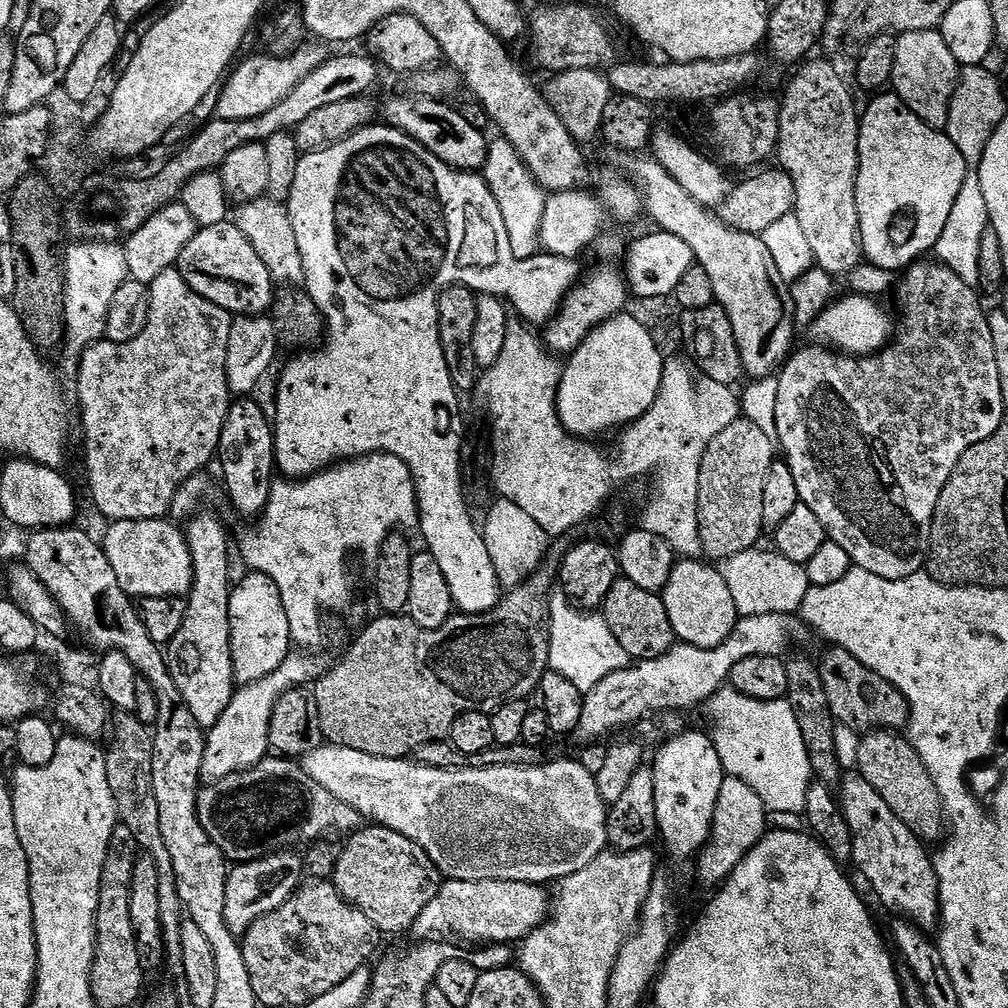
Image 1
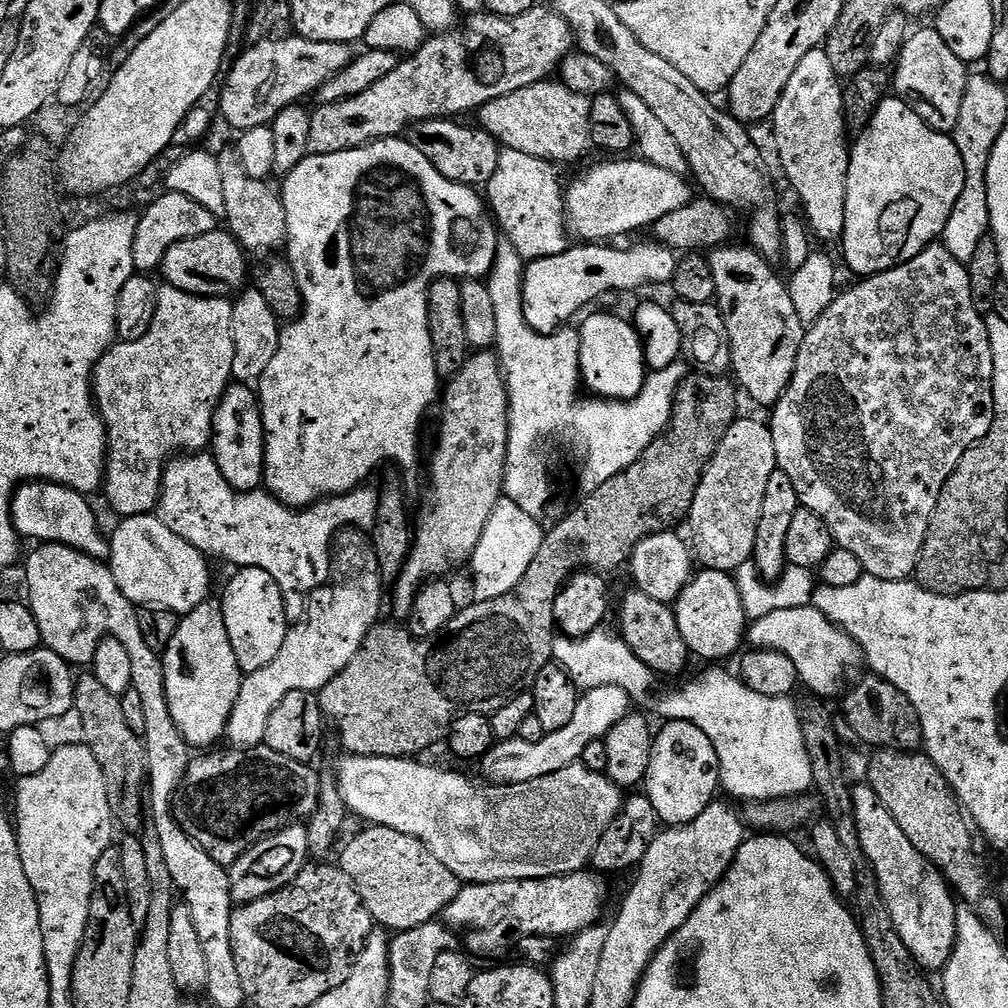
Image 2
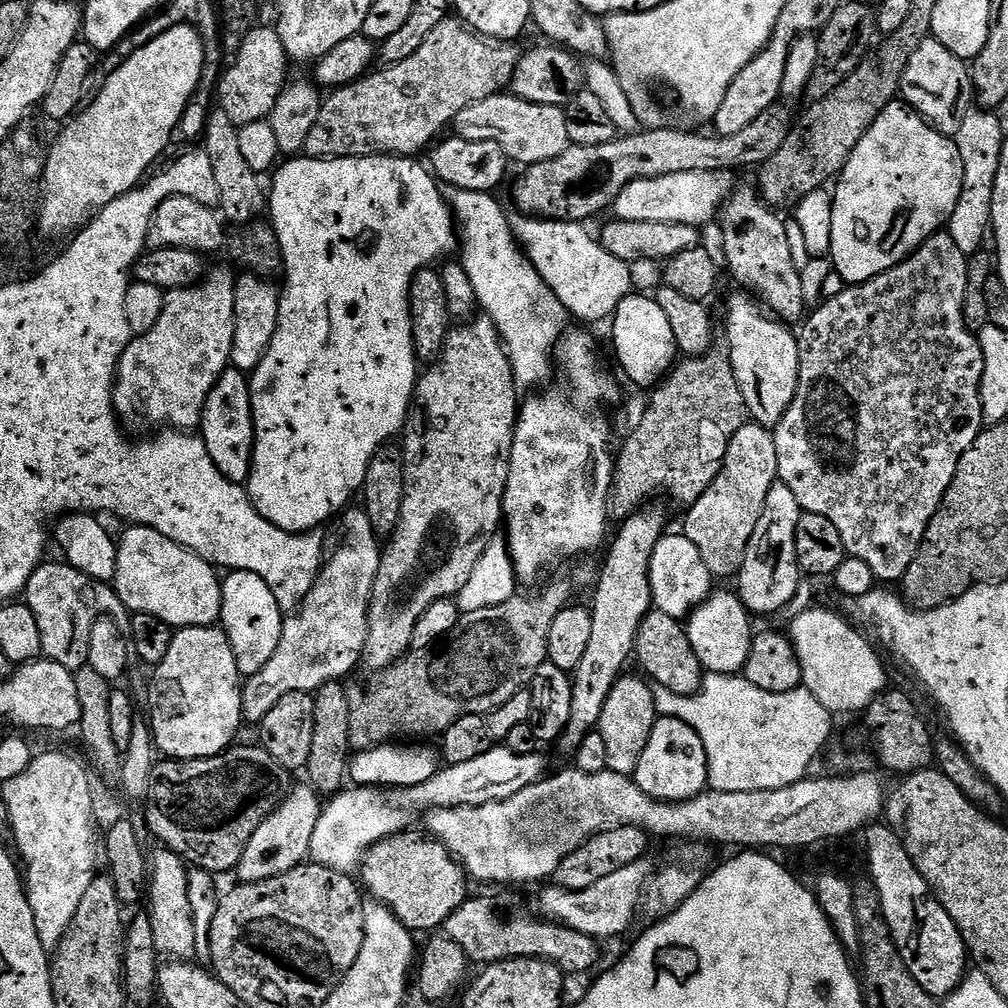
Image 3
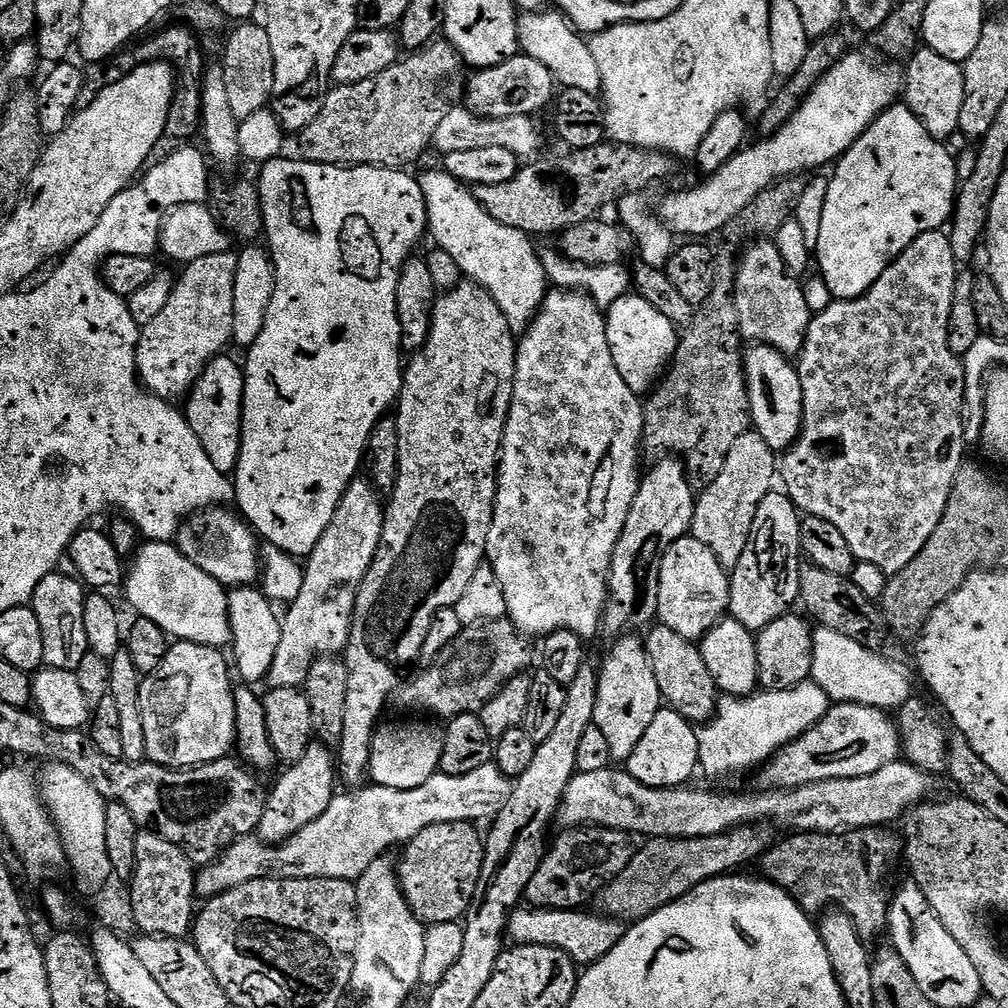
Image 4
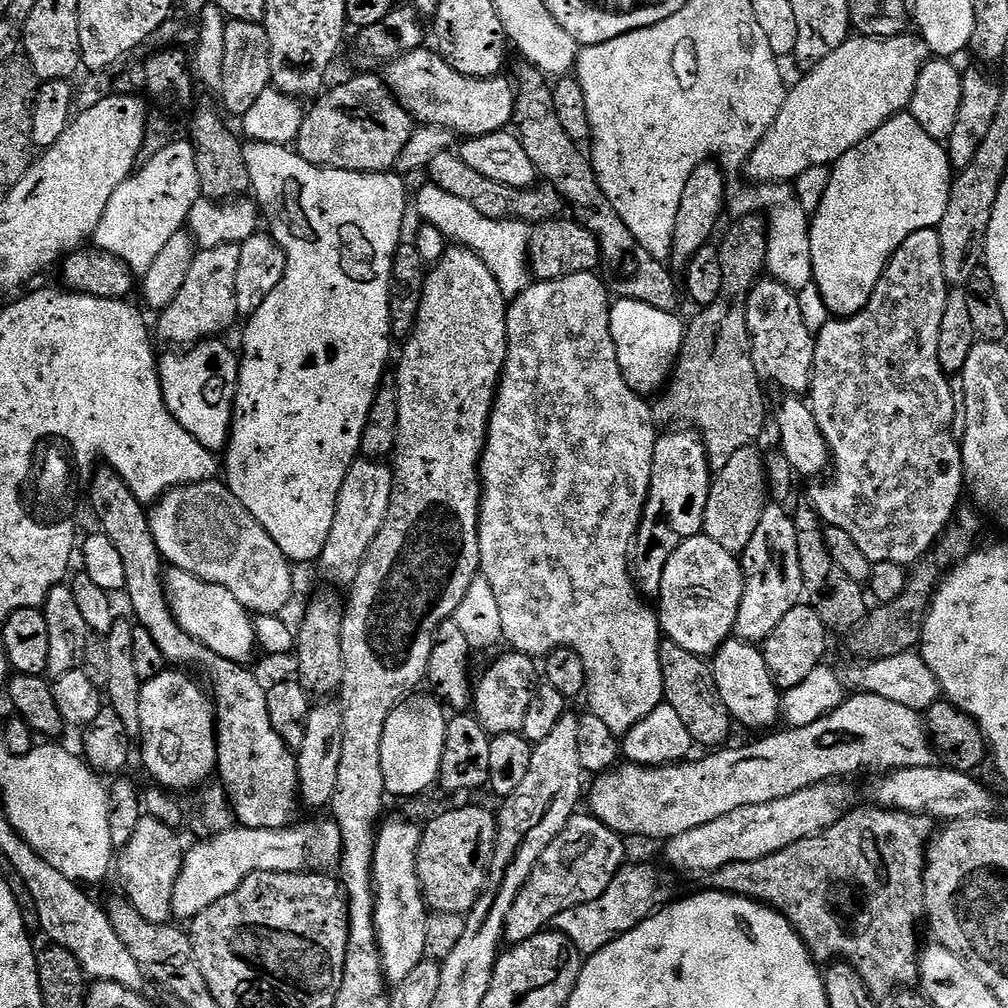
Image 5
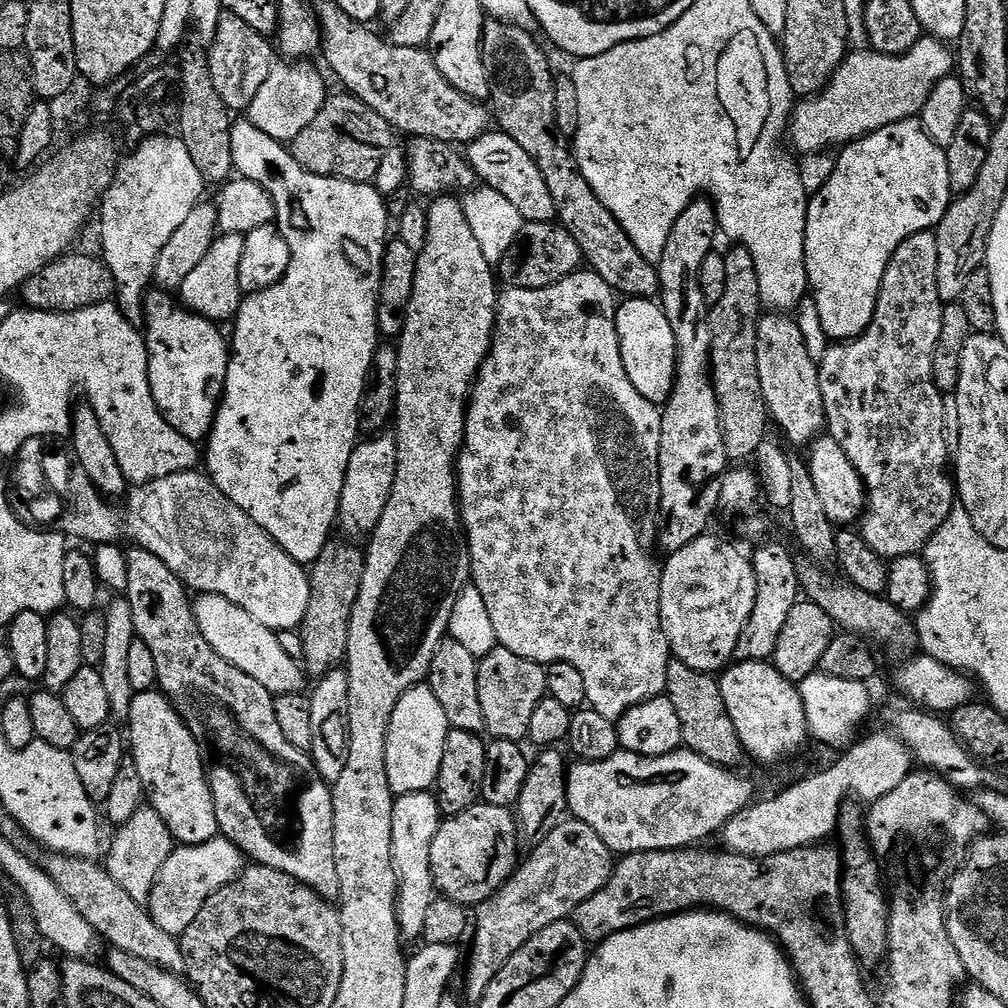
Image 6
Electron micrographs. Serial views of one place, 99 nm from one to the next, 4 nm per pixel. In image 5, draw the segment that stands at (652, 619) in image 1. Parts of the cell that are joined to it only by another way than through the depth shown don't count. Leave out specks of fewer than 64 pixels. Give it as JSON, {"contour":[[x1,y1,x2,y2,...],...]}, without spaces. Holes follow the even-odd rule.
{"contour":[[667,638,660,641,660,661,662,662,662,686,664,703,668,704,682,718,686,730,690,730,693,745,704,747,704,750,719,750,729,743,728,735,734,729,734,721,726,710,726,702,718,694,714,682,711,663,705,657,690,654,682,650,678,642]]}

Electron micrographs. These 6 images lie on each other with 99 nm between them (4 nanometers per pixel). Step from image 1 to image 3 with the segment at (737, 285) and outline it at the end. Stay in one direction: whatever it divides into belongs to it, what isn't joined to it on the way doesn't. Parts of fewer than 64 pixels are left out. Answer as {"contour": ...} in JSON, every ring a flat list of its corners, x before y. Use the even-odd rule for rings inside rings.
{"contour":[[736,290,728,300,728,349,738,390,742,390,745,413,766,429,775,429,794,402,798,390,800,342,791,327,774,319,745,291]]}

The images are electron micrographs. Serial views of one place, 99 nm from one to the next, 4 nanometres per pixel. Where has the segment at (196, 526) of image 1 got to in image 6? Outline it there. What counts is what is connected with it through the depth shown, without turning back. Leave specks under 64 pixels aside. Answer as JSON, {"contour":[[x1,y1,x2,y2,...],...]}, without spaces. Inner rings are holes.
{"contour":[[159,690,137,692,126,721,130,760,142,778,147,803,166,822,177,845,205,844,220,836,212,786,194,734]]}

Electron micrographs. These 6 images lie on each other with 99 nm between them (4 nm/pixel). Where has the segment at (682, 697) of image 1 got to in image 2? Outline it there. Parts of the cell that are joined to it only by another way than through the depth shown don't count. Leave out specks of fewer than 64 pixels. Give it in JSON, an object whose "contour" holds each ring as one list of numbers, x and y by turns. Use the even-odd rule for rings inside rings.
{"contour":[[795,608,794,610,774,610,774,614,766,614,766,618,751,621,746,628,746,640,752,648,769,648,775,652,784,652,790,662,794,662,794,670,798,670,800,684,808,687,811,695,819,698,832,696,841,691,840,683,844,680,844,671,852,668,862,660,860,647,848,637,836,624,831,624,817,608],[598,686,584,692,578,706,574,706,570,723,562,726,562,730,545,732,542,742,522,742,517,738,493,743,492,749,479,761,478,767,484,775,481,777,490,784,521,784,534,782,534,778,546,778,546,774,558,774,558,770,577,763,592,740,603,740,623,716,629,715,628,704,630,697,618,686]]}

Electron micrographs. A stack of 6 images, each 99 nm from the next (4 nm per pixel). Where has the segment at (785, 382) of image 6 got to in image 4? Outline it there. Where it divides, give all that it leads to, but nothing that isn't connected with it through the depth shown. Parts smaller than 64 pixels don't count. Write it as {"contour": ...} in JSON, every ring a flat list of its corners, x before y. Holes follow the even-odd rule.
{"contour":[[775,239,753,240,745,248,748,249,739,253,736,266,740,335,745,341,766,344,789,358,799,357,814,315,806,304,804,285,789,270]]}

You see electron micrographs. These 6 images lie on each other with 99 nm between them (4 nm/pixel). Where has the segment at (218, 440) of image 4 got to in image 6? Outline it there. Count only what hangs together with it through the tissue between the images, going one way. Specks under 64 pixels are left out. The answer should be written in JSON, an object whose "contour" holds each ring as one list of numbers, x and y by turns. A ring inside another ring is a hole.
{"contour":[[152,290,144,301,143,315,148,316,148,332,143,333,148,345,150,390,158,410,182,434,193,442,204,442,212,430,220,399,224,396,230,359,230,344,220,333,221,325,190,312,167,291]]}

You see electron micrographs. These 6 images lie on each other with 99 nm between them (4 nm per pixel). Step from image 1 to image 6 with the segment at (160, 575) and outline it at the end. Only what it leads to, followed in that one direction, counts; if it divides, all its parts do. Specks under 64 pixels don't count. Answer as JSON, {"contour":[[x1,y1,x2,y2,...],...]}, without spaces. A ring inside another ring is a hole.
{"contour":[[200,594,195,597,194,611,198,630,202,630,202,638,210,642,213,650,222,654,226,662,238,666,238,670,250,674,254,682,262,682,262,686,266,686,273,697,295,696,305,691,306,673,297,657,280,644,277,633,262,626,262,622,254,622,246,610,234,606,234,602,221,596]]}

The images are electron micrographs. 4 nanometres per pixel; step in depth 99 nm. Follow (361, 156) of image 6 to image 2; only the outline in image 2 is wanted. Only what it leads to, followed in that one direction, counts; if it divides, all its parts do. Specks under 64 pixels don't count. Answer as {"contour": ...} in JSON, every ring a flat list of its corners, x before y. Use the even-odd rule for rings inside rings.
{"contour":[[548,6,507,18,472,14,465,20,458,30,429,35,419,50,401,59,400,65,370,90,354,94,346,102,319,105,312,112,309,153,338,154,374,140,399,137,423,120,475,113,494,98,545,83,574,48,570,26]]}

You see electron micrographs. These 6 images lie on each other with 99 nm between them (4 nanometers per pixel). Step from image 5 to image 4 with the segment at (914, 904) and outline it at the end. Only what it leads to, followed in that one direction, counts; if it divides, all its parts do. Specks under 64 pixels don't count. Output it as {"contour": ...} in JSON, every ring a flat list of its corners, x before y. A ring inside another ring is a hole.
{"contour":[[881,826,878,828,854,828,847,832,792,832,785,840,777,839,772,847,760,857,758,868,761,868,763,879,771,880,777,884,782,890,786,890,798,902,798,906,806,913,820,914,829,906,839,908,844,915,852,919,853,926,856,927,856,933,862,938,868,936,884,936,888,926,888,906,890,903,890,888,888,892,888,879,892,876,892,871,896,868,896,863,901,863,902,860,902,840,899,835,896,836,887,827]]}

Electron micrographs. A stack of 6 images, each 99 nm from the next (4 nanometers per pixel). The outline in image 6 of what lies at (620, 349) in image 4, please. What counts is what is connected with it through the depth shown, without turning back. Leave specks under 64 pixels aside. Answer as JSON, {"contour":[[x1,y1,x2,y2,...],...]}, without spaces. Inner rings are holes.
{"contour":[[625,299,616,309,616,329,622,350,622,366,630,382,634,382,634,390,638,390,638,394,642,394,646,402,657,406,667,404,672,388,676,384,676,343,674,342,674,330,670,330,670,322,666,318,663,307,655,299]]}

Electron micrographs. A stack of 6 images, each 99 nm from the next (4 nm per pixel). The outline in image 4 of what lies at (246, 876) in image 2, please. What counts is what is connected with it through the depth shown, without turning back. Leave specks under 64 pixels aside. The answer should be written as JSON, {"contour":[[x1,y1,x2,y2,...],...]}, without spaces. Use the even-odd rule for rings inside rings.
{"contour":[[312,743,298,762,283,770,285,772,277,778,276,785,267,793,258,829,259,839,275,845,310,826,314,818,322,818,326,806,330,806,332,797,338,792,338,760,327,744]]}

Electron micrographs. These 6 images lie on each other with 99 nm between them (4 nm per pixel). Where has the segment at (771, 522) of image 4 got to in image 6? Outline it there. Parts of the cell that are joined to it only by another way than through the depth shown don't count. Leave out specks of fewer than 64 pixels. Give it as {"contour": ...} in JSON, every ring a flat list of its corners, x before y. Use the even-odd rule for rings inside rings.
{"contour":[[764,544,751,557,752,569,756,575,756,601,750,614,750,622,746,622,746,630,742,630,742,638,738,638,735,659,771,661,774,650,778,646,778,638,786,627,786,618,790,610,801,599,800,572,792,561,792,556,780,544]]}

